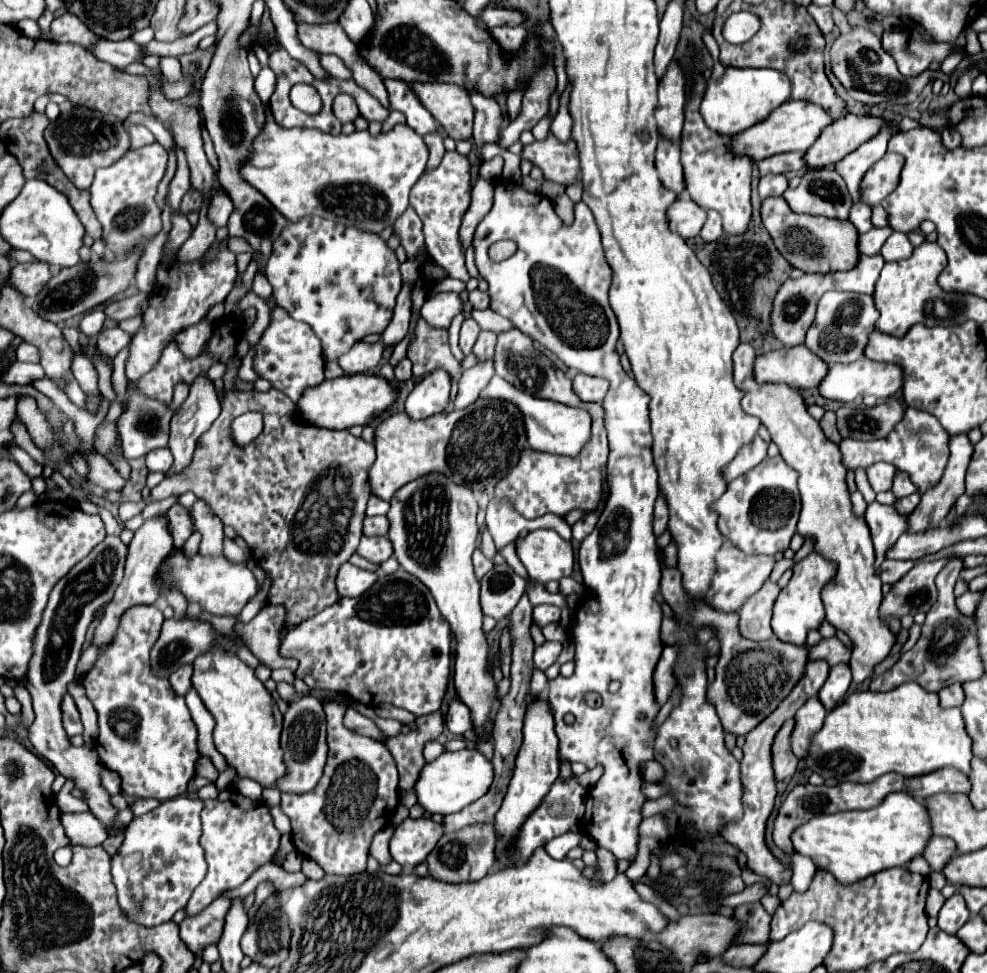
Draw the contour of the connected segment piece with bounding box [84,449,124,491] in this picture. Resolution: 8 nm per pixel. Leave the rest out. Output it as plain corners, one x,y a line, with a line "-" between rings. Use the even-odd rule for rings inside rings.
90,449
84,453
84,459
88,463
88,475
86,475
88,481
92,481
94,485
100,485
108,491
120,491
124,487
124,479
116,473
116,469
108,461
104,461
104,457
100,453

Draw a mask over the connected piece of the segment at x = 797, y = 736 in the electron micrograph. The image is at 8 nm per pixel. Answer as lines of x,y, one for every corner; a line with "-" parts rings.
818,697
808,699
804,707
800,707
800,711
796,713
796,727
790,737
792,753
796,757
802,759
808,753
812,737
822,729
824,719
826,719
826,709
820,705

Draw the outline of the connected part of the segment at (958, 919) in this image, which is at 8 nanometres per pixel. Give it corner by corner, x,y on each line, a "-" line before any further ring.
954,893
950,899
946,899
944,907
938,913
938,927
950,935
954,935
970,917
970,911
960,897
960,893

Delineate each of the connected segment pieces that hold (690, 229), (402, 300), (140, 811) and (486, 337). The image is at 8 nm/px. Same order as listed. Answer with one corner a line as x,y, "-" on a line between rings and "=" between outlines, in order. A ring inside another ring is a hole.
676,199
668,207
668,225
672,233
678,233
684,239
696,237
706,221
706,211
698,207
692,199
=
408,283
402,285
402,291
398,295
398,303
394,309
394,317
388,325
388,329
382,333
382,341
384,345
396,345
398,341
404,339
406,331
408,331
408,323
410,323
410,309
412,309
412,301
410,301
410,291
412,287
=
134,801
134,803
130,805
130,809
132,809
132,815
138,817
138,815
144,815
144,813
156,809
158,805
160,805
160,801
=
482,331
472,353
476,355
478,363
482,361
488,361
492,355
494,355
494,345
496,345
496,333
490,333
490,331

